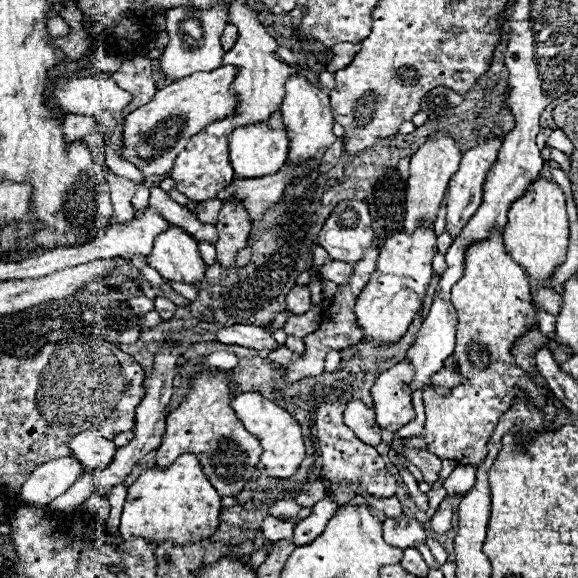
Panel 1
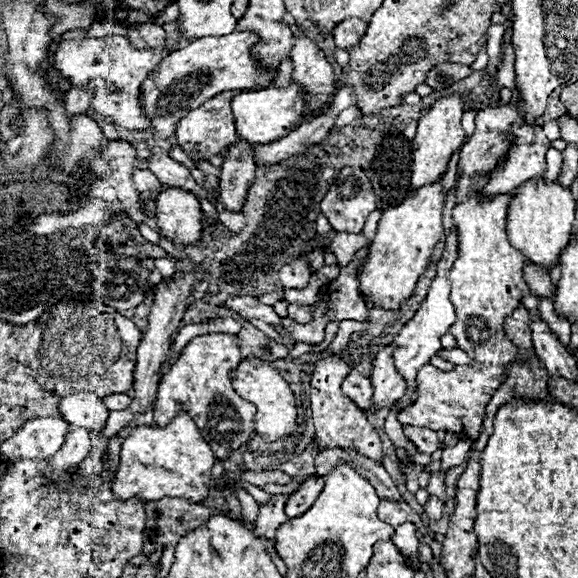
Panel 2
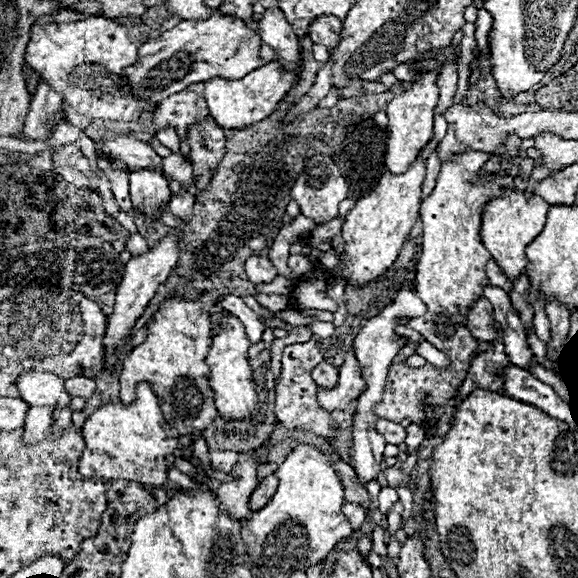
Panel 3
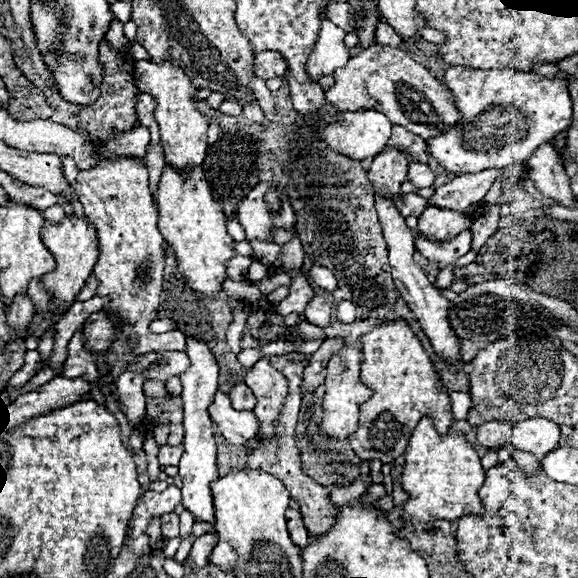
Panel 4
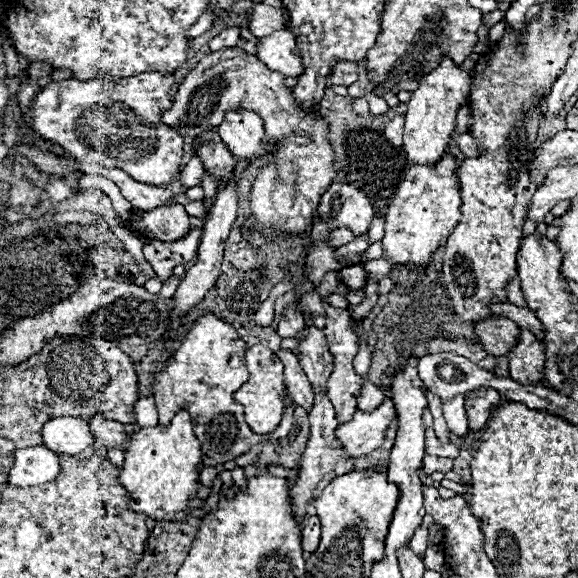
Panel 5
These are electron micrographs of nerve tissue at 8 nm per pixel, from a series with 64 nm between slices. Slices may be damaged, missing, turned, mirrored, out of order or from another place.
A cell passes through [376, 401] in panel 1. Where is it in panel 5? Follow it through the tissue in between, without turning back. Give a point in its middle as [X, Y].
[366, 432]

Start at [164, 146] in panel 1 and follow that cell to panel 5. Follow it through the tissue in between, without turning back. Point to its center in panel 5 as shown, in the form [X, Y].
[286, 196]

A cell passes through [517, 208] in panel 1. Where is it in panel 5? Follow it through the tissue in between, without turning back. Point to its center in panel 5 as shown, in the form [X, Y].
[539, 261]

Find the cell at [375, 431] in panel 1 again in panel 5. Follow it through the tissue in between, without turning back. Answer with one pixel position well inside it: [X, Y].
[371, 396]

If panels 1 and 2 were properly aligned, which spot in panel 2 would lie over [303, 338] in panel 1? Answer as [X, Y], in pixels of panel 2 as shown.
[302, 309]

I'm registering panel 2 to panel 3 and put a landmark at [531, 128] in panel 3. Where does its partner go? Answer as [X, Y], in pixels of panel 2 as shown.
[558, 130]

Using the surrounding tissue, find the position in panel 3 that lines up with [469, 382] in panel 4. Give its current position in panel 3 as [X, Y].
[103, 336]

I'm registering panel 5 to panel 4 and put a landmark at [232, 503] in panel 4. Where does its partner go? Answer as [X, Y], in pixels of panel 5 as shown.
[374, 509]

